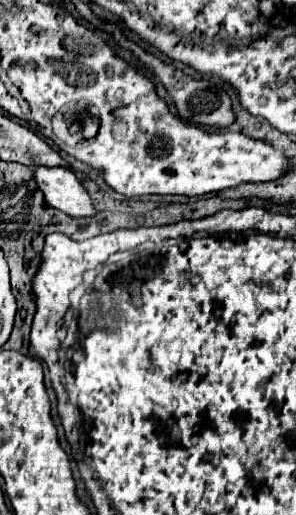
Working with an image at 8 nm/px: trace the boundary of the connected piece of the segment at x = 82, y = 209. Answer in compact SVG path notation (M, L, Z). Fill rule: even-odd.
M37 167L35 179L37 179L39 189L45 195L45 201L51 207L55 207L75 219L95 215L95 207L93 207L89 193L81 185L81 181L73 173L69 173L69 169Z

